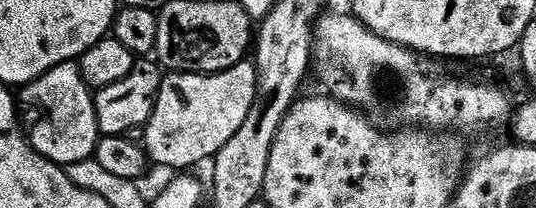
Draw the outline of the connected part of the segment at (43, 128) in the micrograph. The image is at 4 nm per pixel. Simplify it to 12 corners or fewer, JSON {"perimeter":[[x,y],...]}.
{"perimeter":[[77,63],[17,93],[25,139],[53,164],[84,163],[100,139]]}

